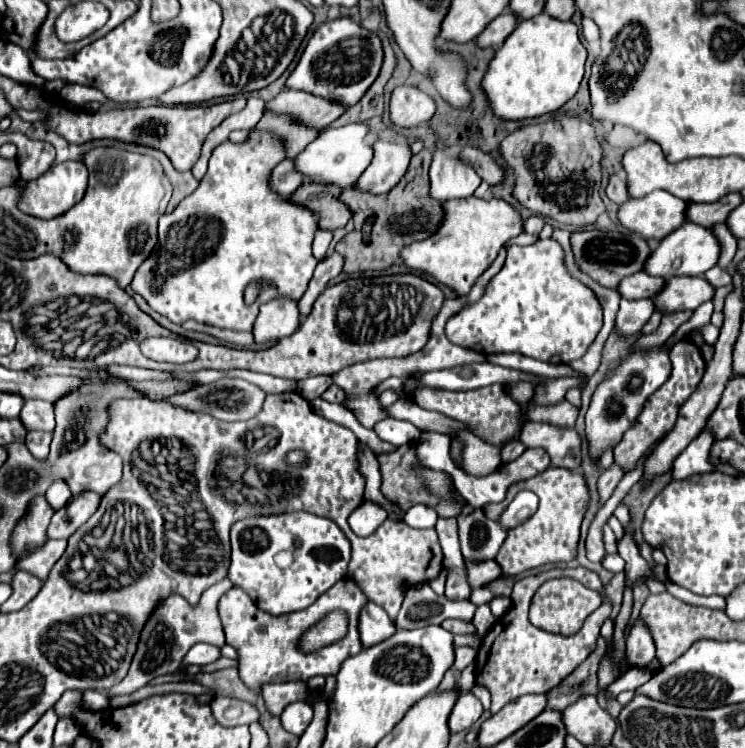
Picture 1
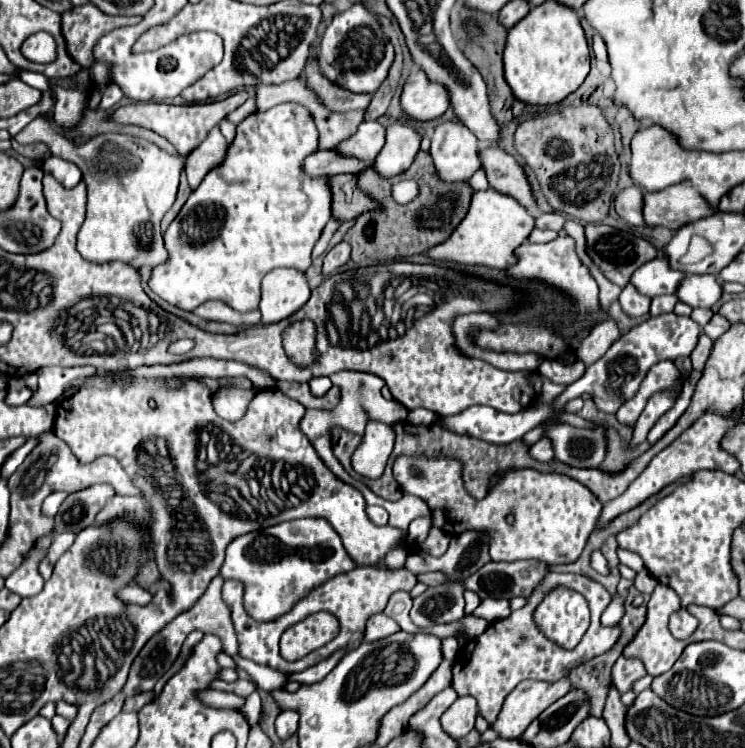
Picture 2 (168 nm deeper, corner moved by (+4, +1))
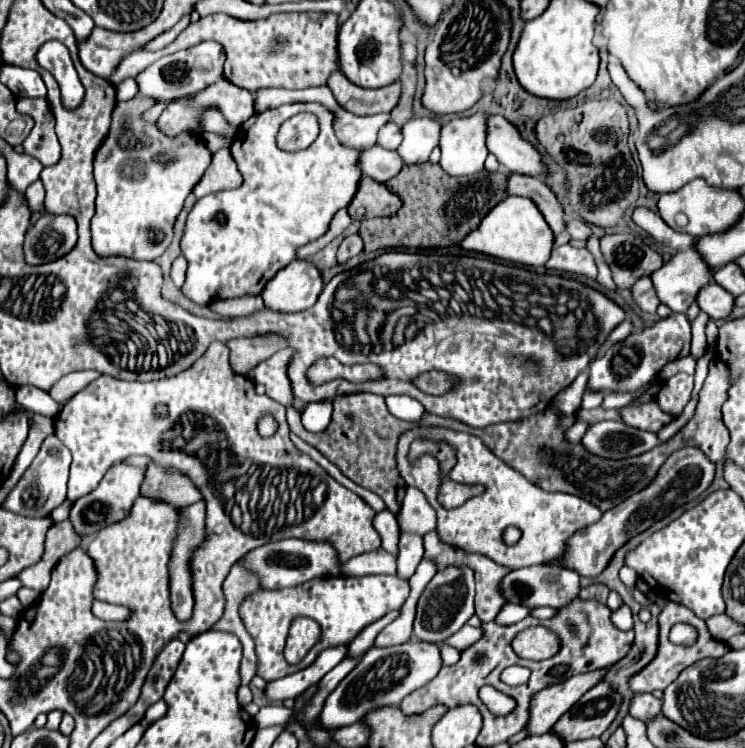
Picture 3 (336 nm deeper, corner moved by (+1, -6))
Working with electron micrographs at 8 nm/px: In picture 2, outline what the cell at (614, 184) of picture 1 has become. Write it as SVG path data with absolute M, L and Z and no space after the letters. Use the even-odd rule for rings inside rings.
M627 187L627 189L617 193L617 197L615 197L615 211L629 225L647 227L647 223L643 221L643 193L639 195L637 187Z

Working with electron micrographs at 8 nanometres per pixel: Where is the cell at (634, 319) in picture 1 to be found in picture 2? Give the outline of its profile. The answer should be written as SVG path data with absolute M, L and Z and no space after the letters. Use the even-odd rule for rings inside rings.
M627 283L619 295L619 301L621 301L621 307L627 315L631 317L645 317L649 313L649 303L651 299L641 295L631 283Z

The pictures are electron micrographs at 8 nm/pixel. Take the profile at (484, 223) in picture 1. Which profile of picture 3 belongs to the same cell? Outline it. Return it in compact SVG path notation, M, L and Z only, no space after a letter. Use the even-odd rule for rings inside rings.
M506 196L486 218L480 222L476 230L472 230L462 242L460 248L468 252L478 252L486 254L498 260L506 260L512 264L522 264L522 266L544 266L544 262L550 258L552 252L552 230L544 222L540 210L534 206L532 200L522 198L522 196Z

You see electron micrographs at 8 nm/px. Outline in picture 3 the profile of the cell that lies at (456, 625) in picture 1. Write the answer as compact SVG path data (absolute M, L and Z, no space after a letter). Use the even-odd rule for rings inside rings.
M504 604L502 610L498 612L498 616L494 618L494 622L500 624L500 626L510 626L510 624L516 624L522 618L526 618L528 612L530 612L530 608L526 608L526 606L520 606L520 604Z

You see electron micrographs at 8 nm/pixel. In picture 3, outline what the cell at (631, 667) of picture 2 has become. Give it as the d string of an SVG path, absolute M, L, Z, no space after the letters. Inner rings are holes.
M634 692L632 702L630 702L630 714L634 718L640 718L642 722L648 722L656 714L660 714L660 706L662 706L662 702L658 698L654 698L652 694Z

